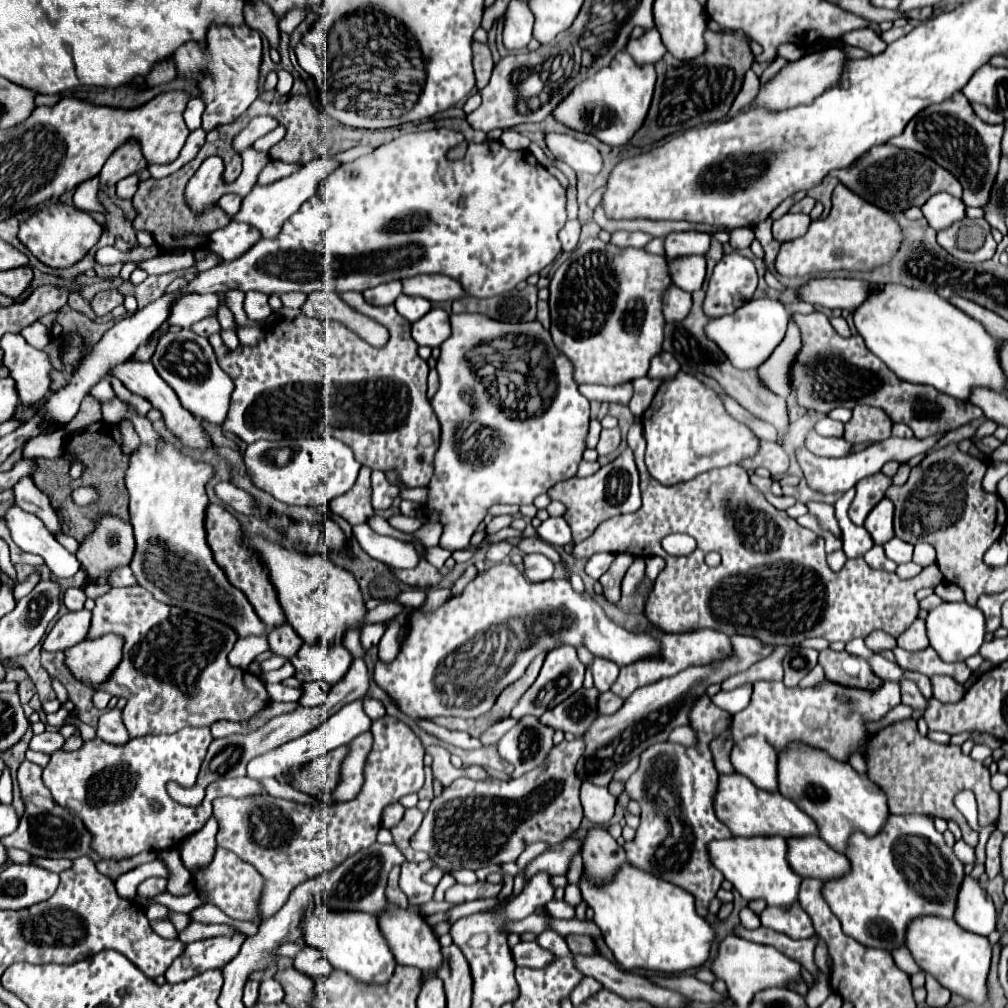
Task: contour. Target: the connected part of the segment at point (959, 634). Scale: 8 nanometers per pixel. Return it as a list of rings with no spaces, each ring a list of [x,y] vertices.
[[[965,601],[937,605],[935,609],[929,611],[929,615],[925,619],[925,627],[927,627],[931,647],[947,663],[949,661],[965,661],[967,657],[975,655],[979,651],[979,647],[983,645],[983,637],[985,637],[985,617],[983,617],[983,613],[977,607],[967,605]]]

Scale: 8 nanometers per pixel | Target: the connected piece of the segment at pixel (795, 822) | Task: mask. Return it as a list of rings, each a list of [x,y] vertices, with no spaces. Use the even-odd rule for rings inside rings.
[[[731,773],[731,775],[719,775],[717,795],[713,797],[713,809],[717,811],[717,819],[733,831],[733,835],[741,837],[755,837],[755,835],[781,835],[781,837],[803,837],[803,835],[817,835],[817,827],[809,815],[805,815],[799,807],[795,807],[793,801],[785,799],[779,791],[761,791],[757,789],[745,775]]]

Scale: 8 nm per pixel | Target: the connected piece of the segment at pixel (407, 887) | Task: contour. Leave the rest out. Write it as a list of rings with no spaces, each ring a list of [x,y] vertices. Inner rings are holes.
[[[405,861],[401,865],[401,881],[399,881],[399,885],[401,885],[403,893],[409,897],[411,905],[423,905],[423,903],[431,901],[435,887],[427,885],[421,879],[421,875],[431,867],[433,867],[431,861],[423,861],[423,863],[407,863]]]

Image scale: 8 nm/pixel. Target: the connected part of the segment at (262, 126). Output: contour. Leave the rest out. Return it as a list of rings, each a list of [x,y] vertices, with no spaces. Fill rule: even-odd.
[[[259,115],[255,119],[251,119],[251,123],[233,139],[233,147],[237,153],[241,153],[245,147],[253,145],[259,137],[263,137],[265,133],[269,133],[273,127],[277,127],[277,119],[273,119],[271,115]]]

